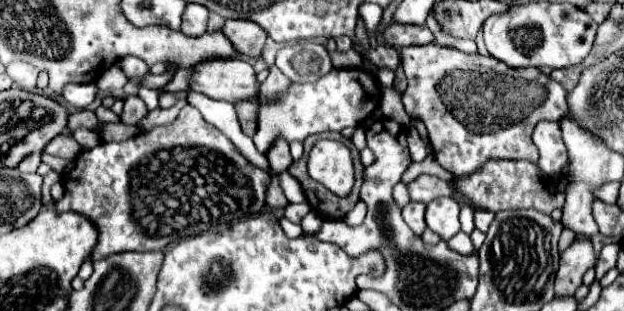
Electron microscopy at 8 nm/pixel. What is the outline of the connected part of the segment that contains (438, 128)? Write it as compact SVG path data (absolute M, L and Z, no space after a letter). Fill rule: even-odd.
M438 44L402 48L402 66L408 78L404 110L420 116L428 128L436 162L454 176L474 172L490 158L538 162L532 130L542 120L560 120L566 110L566 90L534 66L510 68L482 54L464 54ZM502 92L502 100L484 96ZM462 112L462 122L454 116ZM484 120L514 120L512 124L484 132Z

